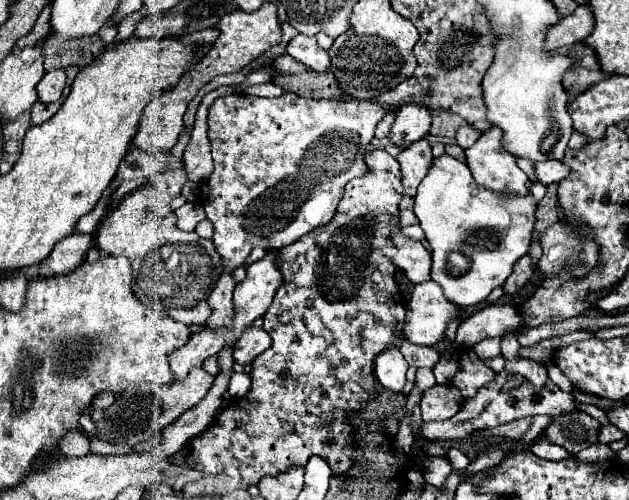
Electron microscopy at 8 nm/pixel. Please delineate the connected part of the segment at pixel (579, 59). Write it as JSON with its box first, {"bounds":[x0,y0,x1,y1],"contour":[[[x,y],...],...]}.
{"bounds":[556,43,608,101],"contour":[[[584,43],[566,45],[566,47],[558,49],[556,53],[562,53],[566,57],[574,59],[572,67],[562,77],[562,85],[564,85],[570,101],[574,97],[578,97],[582,91],[586,91],[588,87],[592,87],[594,83],[598,83],[598,81],[602,81],[602,79],[608,77],[606,73],[600,71],[600,65],[596,61],[594,49],[590,49]]]}

